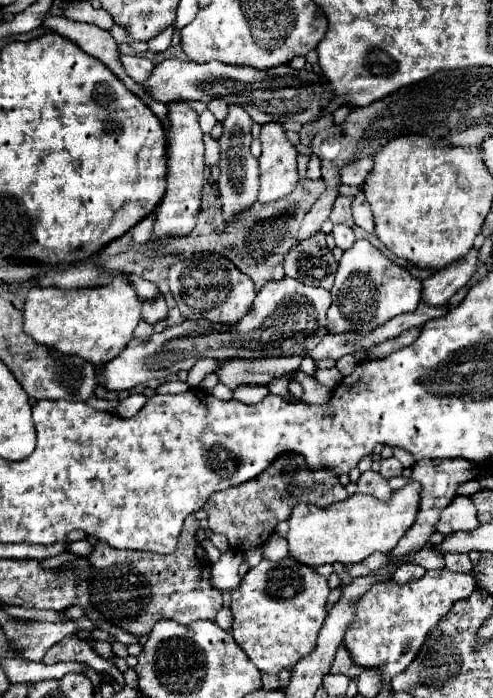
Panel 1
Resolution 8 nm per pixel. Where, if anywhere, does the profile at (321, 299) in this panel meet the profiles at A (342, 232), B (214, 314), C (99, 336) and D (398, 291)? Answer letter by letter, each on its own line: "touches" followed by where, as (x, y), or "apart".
A: apart
B: touches (225, 322)
C: touches (121, 351)
D: touches (327, 311)

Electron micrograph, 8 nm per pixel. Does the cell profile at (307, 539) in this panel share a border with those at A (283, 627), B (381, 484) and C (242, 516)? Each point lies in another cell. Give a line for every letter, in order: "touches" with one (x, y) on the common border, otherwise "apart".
A: touches (300, 562)
B: touches (374, 495)
C: touches (315, 505)

